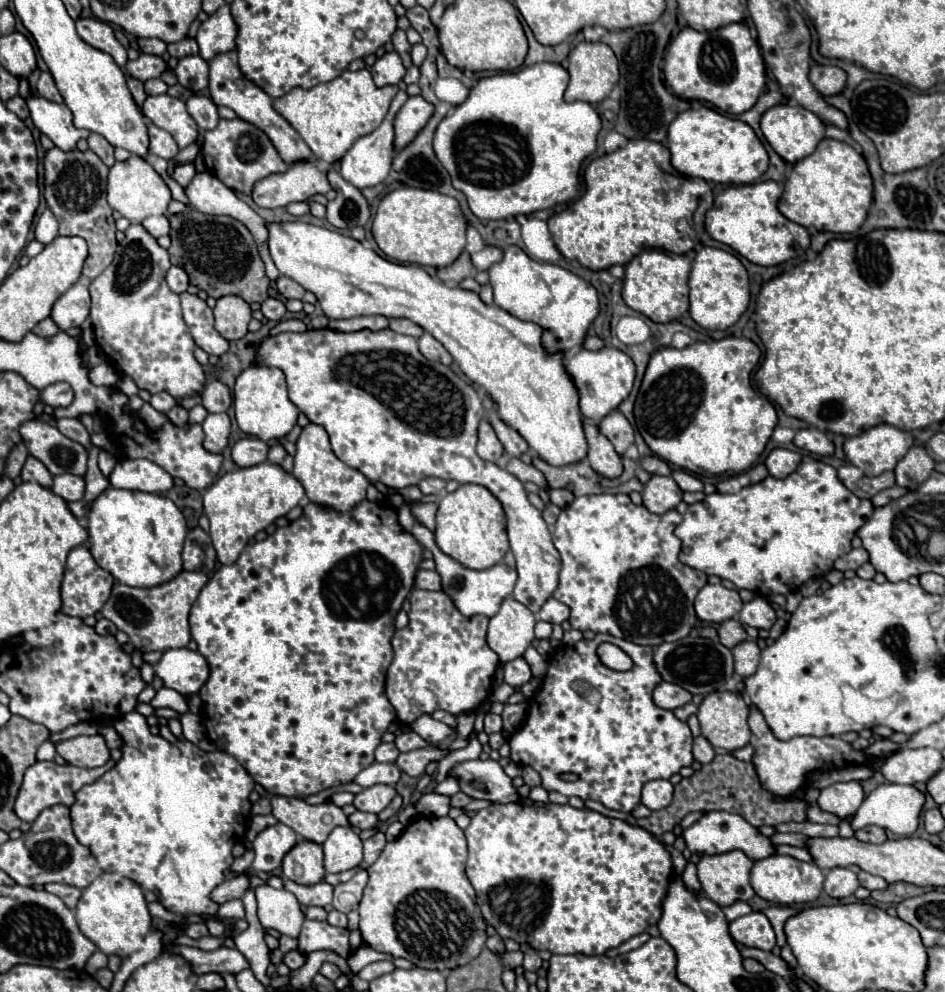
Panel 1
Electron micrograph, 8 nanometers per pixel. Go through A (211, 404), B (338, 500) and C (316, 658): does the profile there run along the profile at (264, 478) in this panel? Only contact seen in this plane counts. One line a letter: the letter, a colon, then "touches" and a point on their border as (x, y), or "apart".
A: apart
B: touches (299, 483)
C: touches (237, 556)

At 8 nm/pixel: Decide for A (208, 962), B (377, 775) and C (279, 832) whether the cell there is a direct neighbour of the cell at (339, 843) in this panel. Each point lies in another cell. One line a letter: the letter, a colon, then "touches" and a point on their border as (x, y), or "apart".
A: apart
B: apart
C: apart

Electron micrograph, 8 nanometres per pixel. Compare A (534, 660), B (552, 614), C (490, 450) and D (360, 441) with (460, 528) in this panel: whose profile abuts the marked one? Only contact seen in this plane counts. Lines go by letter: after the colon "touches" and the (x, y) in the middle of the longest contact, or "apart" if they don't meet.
A: apart
B: apart
C: apart
D: touches (499, 501)

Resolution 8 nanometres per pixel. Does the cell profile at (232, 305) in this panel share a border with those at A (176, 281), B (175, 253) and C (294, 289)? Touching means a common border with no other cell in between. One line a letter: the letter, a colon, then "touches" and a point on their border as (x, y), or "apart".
A: apart
B: touches (235, 295)
C: apart

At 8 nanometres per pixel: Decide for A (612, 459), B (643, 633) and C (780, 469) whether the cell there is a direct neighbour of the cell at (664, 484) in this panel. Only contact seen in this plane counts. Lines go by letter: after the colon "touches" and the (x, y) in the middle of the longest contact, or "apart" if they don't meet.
A: apart
B: touches (656, 513)
C: apart

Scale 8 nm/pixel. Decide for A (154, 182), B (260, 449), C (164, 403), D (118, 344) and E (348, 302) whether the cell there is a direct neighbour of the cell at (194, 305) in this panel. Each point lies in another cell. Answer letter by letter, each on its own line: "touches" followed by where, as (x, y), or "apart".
A: apart
B: apart
C: apart
D: touches (185, 322)
E: apart

